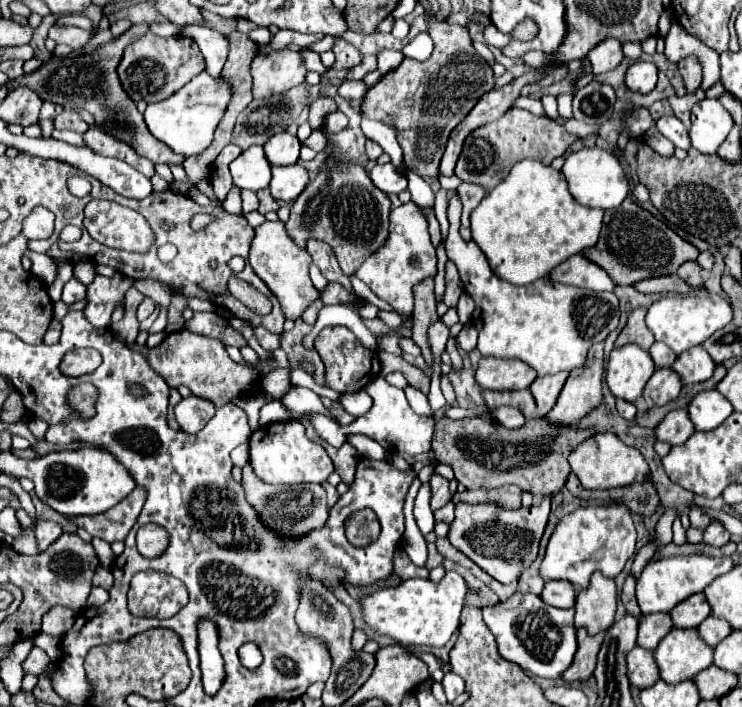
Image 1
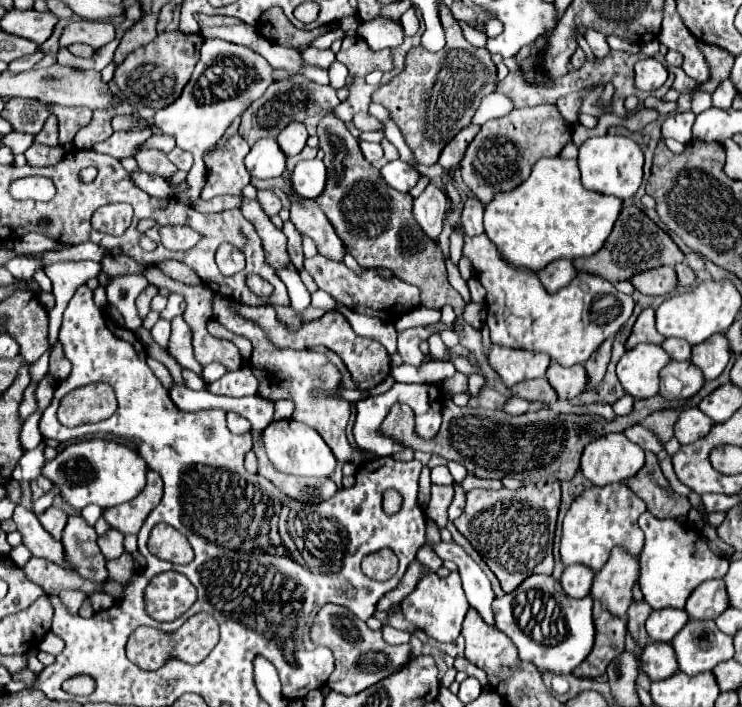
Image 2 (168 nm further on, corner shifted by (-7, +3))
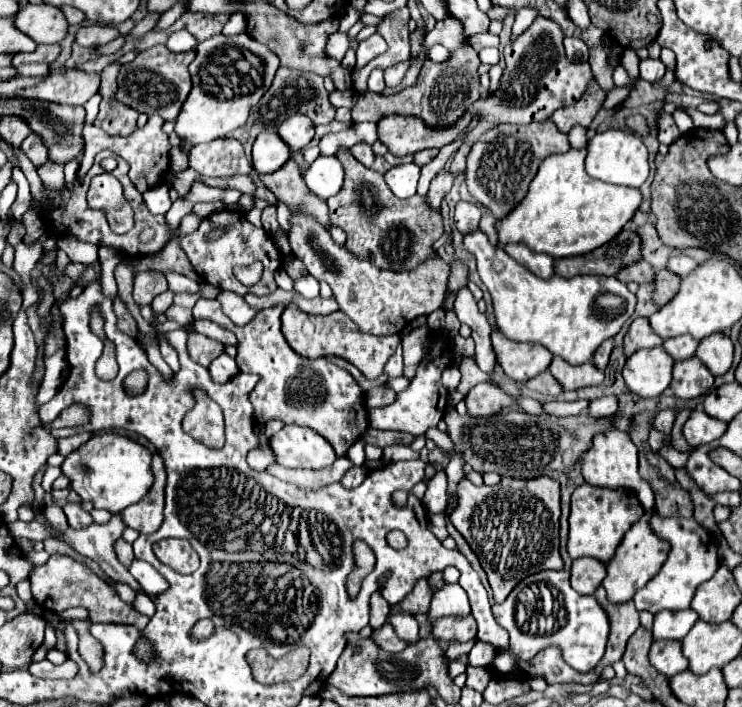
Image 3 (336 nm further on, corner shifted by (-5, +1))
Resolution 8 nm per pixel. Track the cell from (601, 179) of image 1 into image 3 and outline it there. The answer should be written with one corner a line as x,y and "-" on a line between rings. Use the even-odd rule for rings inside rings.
605,130
589,140
587,144
587,158
585,158
585,172
601,182
615,184
615,186
629,186
639,188
649,176
649,162
647,162
647,148
643,140
629,132
629,130

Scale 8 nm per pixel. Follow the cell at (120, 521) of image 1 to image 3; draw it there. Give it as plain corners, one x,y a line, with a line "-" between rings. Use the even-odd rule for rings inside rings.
153,454
151,470
153,470
153,478
155,478
151,490
137,504
127,506
121,512
123,524
137,530
139,534
151,534
163,522
163,506
165,506
163,492
165,492
165,478
167,476
163,470
163,460
157,454

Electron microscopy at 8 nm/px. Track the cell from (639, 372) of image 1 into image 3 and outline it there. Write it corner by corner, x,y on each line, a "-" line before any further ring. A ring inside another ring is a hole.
661,346
637,350
627,358
623,366
623,378
633,394
641,398
655,398
669,386
671,368
673,358

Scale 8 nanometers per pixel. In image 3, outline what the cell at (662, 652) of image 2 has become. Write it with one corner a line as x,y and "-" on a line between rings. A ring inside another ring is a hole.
655,640
649,650
649,662
667,678
673,678
675,674
687,670
687,658
683,658
681,646
675,640

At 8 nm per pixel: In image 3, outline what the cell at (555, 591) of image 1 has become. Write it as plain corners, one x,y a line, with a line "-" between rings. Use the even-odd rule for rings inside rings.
577,558
571,566
571,588
579,594
593,594
605,574
603,562
595,562
595,558

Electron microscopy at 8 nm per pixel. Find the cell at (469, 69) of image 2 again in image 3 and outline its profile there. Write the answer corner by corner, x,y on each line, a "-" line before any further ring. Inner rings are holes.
457,48
451,52
449,60
445,62
431,62
423,60
417,82
401,92
391,96
365,92
357,98
353,106
353,122
377,122
385,116
415,116
421,118
429,128
449,128
453,126
479,98
481,98
481,84
479,84
479,56
473,48

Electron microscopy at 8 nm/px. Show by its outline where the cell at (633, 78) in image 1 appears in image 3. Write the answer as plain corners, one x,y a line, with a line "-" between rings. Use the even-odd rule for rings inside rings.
647,58
647,60
641,60
641,80
647,80
651,84
659,82
665,74
665,64
661,60
653,60
653,58

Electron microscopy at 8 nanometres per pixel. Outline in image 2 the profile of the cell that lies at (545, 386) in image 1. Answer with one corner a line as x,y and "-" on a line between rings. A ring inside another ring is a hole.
551,362
551,366
547,368
547,378
549,378
551,386
557,390
561,400
571,400
585,392
589,376
581,364
565,368
557,362

